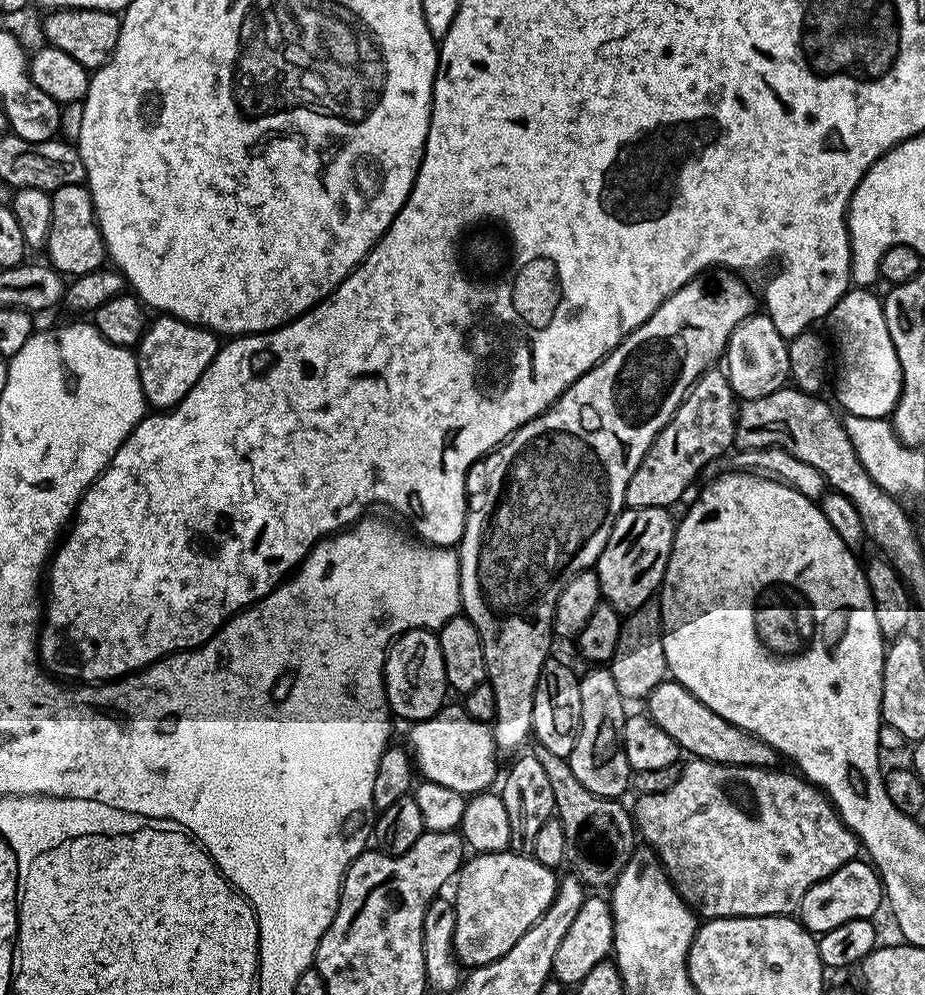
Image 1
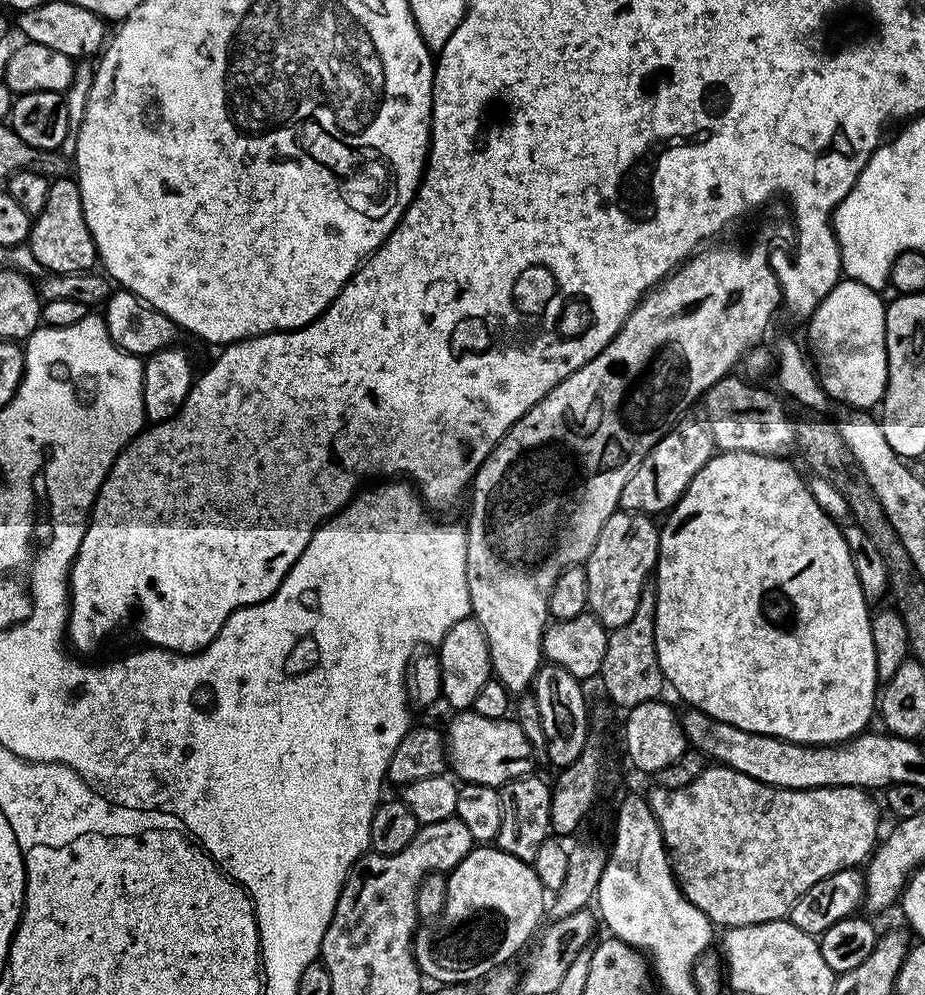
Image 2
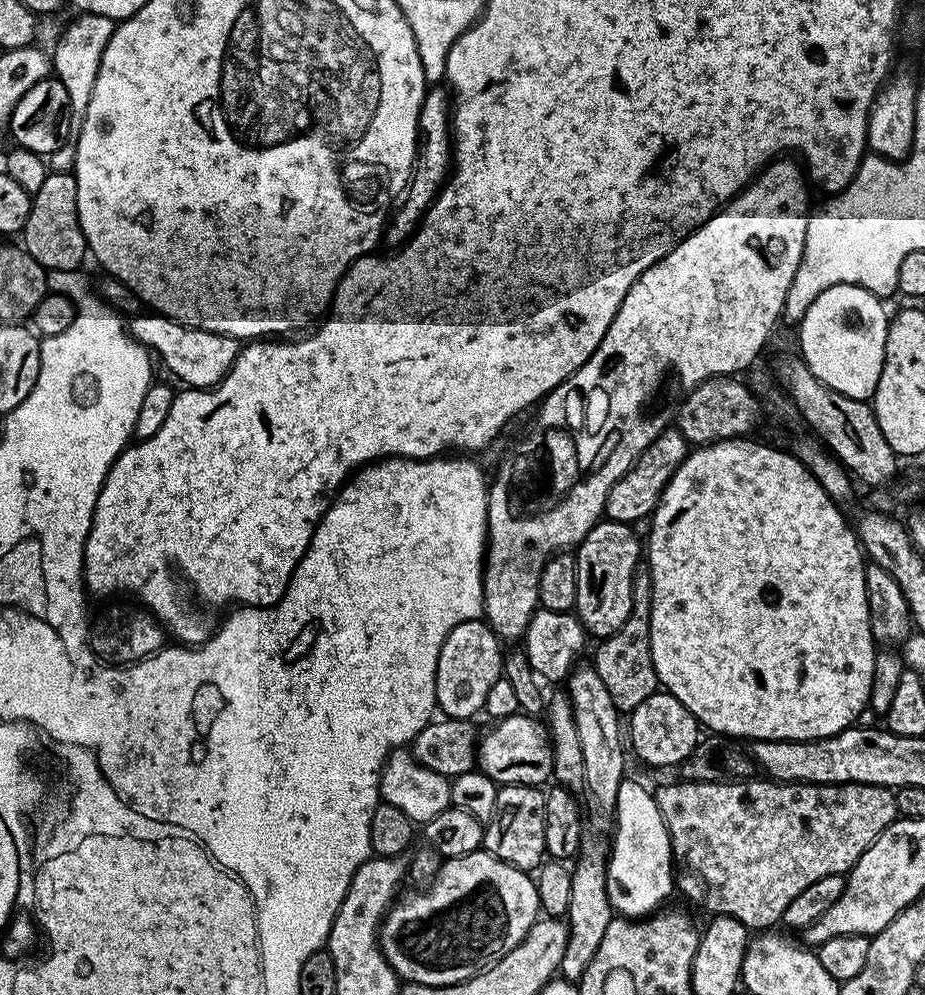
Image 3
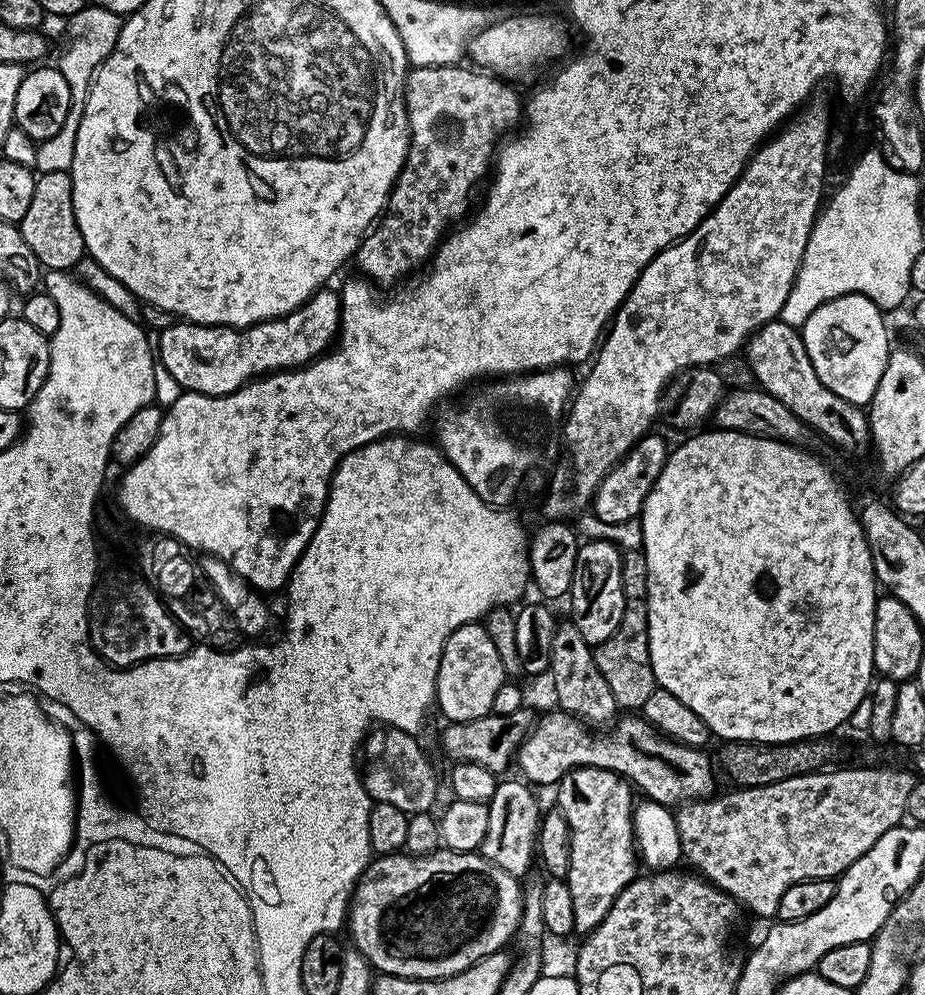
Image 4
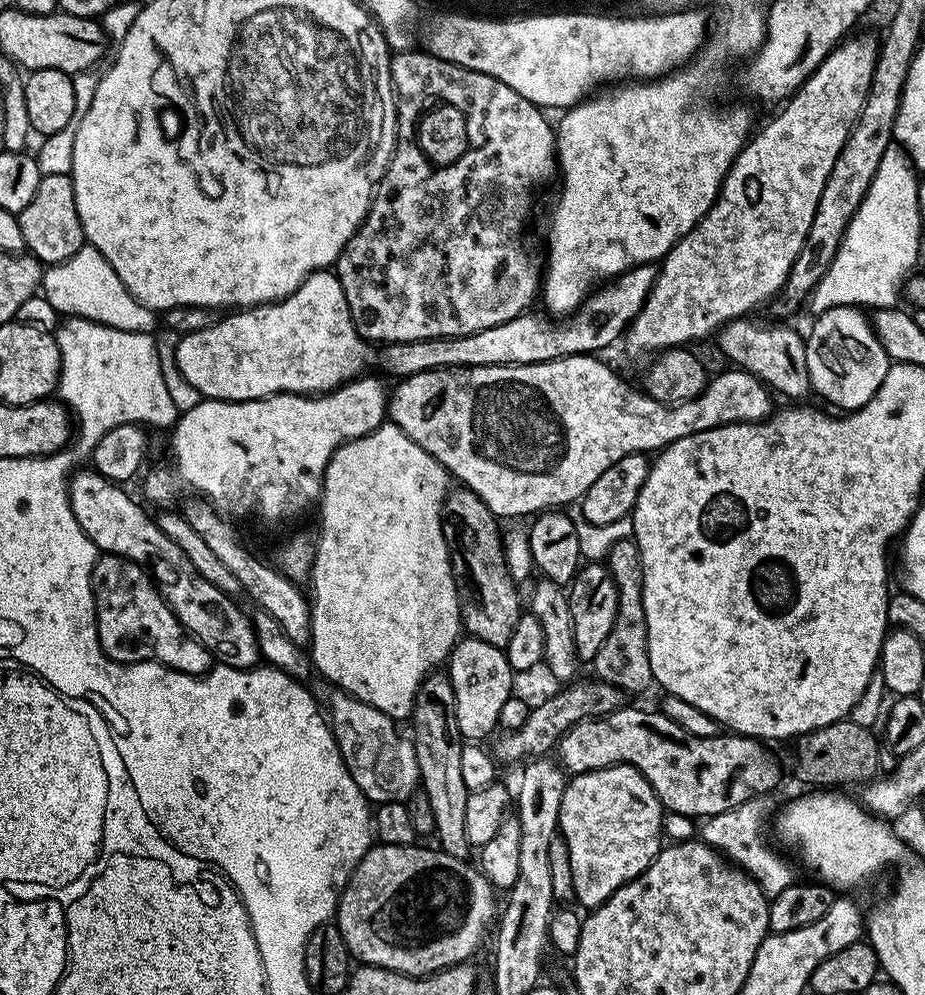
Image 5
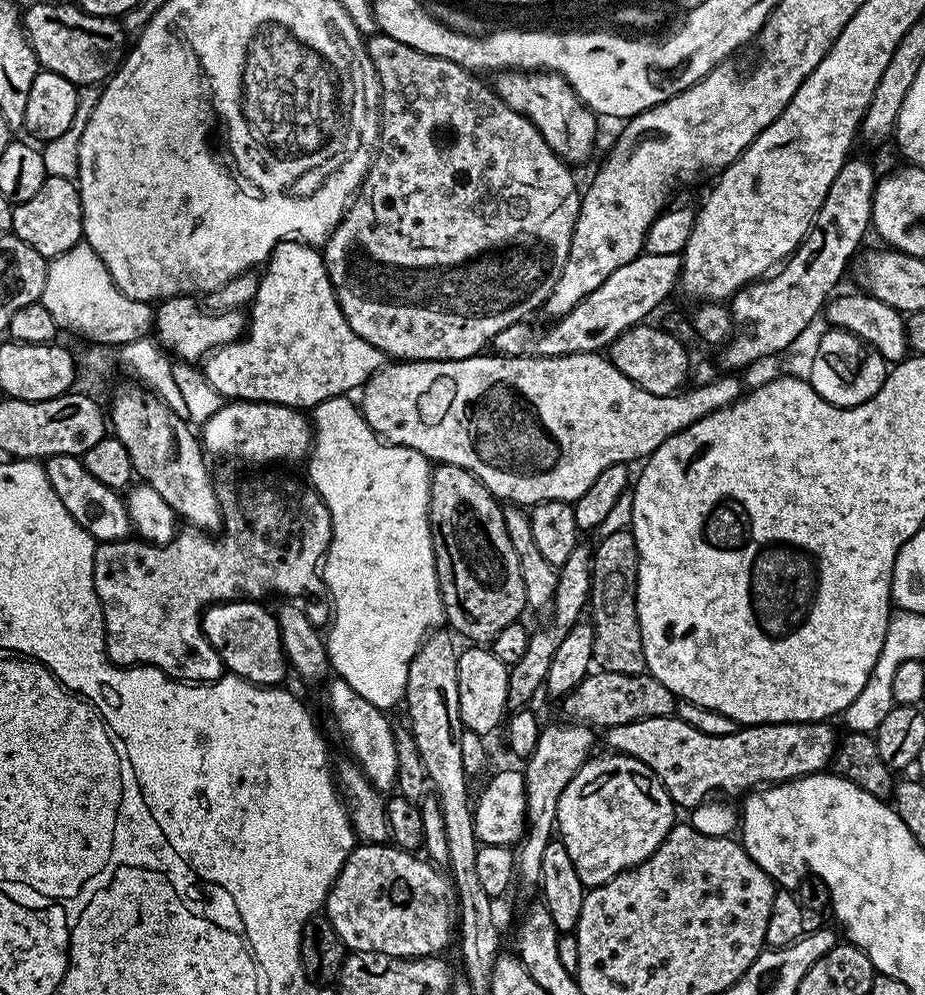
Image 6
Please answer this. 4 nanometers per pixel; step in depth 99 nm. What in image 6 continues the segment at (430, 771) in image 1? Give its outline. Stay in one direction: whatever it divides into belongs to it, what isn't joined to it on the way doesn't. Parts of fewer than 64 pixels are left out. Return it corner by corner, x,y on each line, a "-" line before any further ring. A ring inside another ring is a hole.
675,715
626,722
622,726
607,729
606,736
612,747
609,749
613,753
638,758
638,762
654,770
662,786
666,786
677,809
691,810
703,804
713,794
720,798
740,798
749,790
756,790
761,786
783,784
786,780
796,780
799,776
811,776
813,772
825,771
833,763
838,747
838,735
836,736
830,725
831,723
823,720
813,720
810,724
754,724
741,727
734,734
711,736
702,734
702,730
694,730
694,726

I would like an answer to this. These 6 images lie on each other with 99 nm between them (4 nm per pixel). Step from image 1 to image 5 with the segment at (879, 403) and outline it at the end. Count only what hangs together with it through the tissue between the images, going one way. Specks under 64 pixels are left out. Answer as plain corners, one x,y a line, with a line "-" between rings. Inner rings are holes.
837,306
828,312
819,313
812,324
812,333
806,336
806,366
810,374
812,392
820,395
822,399
829,400
832,404
837,404
840,410
855,410
866,406
870,398
882,386
886,378
890,361
882,342
872,331
869,317
859,307

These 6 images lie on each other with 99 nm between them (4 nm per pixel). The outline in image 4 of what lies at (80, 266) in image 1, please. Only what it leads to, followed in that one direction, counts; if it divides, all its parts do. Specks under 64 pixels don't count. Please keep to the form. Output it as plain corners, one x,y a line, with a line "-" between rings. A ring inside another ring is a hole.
71,171
39,173
34,186
34,198
30,198
30,207
18,223
22,238
26,238
26,246
34,250
34,258
38,258
45,269
72,270
85,259
82,230
78,230
74,214

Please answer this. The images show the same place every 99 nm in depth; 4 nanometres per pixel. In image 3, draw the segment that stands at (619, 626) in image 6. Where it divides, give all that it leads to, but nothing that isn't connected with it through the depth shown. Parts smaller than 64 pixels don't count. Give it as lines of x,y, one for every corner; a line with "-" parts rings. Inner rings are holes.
641,562
636,568
632,583
632,609
622,622
622,626
614,634
603,637
596,648
594,666
598,670
598,678
610,690
610,698
614,698
614,706
621,713
631,714
641,702
646,702
650,694
658,691
658,681
654,670
654,658
650,646
650,614
652,613
652,572
647,563

